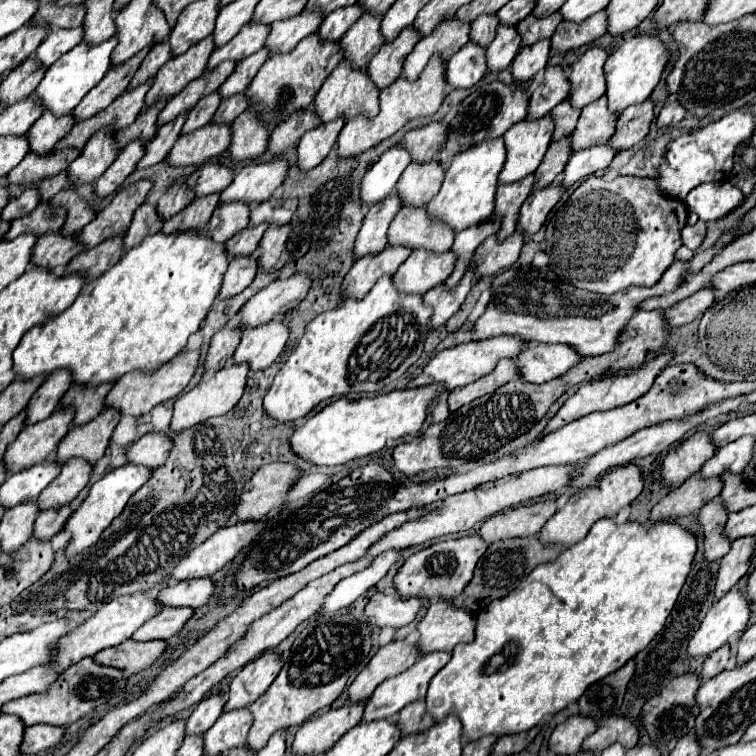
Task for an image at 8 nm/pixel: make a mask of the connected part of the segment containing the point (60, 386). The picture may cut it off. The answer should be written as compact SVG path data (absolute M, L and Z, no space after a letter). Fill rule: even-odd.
M56 370L52 376L48 376L42 386L36 390L36 394L30 398L26 406L26 420L24 424L36 424L46 420L58 406L62 394L70 388L72 378L66 370Z

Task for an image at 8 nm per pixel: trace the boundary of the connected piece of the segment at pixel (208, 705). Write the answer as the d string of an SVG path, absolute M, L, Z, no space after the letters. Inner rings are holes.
M212 694L212 696L204 698L194 708L190 718L186 720L186 734L188 736L204 734L218 720L218 716L222 714L222 706L224 706L224 700L218 694Z

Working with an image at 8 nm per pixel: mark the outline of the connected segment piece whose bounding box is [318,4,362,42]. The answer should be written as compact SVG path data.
M352 4L352 6L348 6L348 8L340 8L340 10L334 10L332 14L328 14L324 20L322 20L322 24L320 24L320 28L318 28L318 36L322 38L322 40L330 40L330 42L334 42L334 40L340 40L346 32L348 32L348 28L358 20L362 16L362 8L358 6L358 4Z

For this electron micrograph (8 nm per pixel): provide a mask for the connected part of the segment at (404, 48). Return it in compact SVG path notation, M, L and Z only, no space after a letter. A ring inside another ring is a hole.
M406 28L394 42L382 46L380 52L370 60L366 74L376 84L378 90L390 86L400 78L402 64L418 40L420 40L418 32L414 28Z

